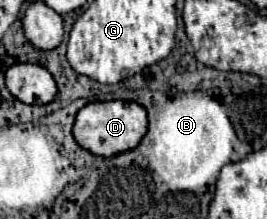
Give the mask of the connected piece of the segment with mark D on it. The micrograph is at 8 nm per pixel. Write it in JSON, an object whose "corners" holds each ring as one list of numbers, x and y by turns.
{"corners":[[135,101,89,103,77,113,77,119,73,125,75,141,83,149,91,151,93,155,101,155,101,157,111,157,111,155,135,149,145,133,147,133,147,111,143,105]]}

